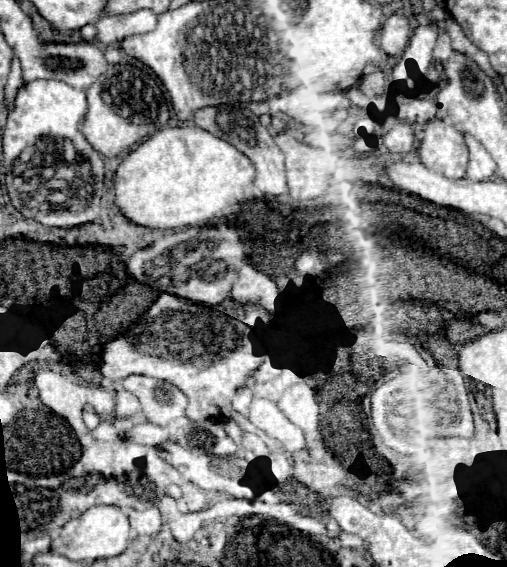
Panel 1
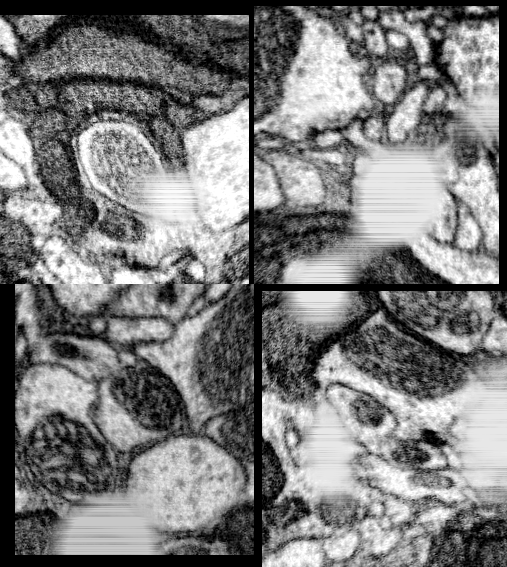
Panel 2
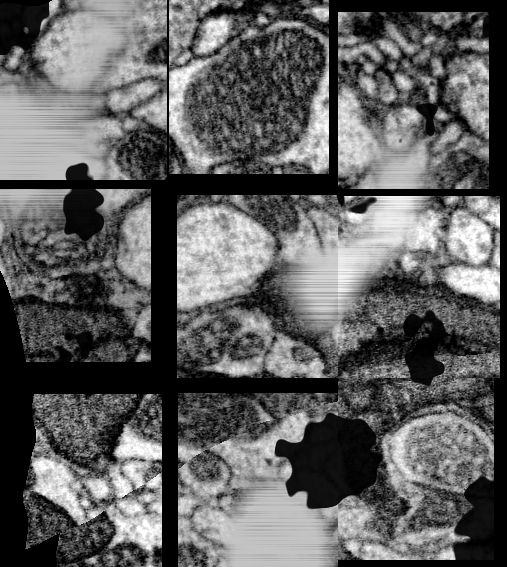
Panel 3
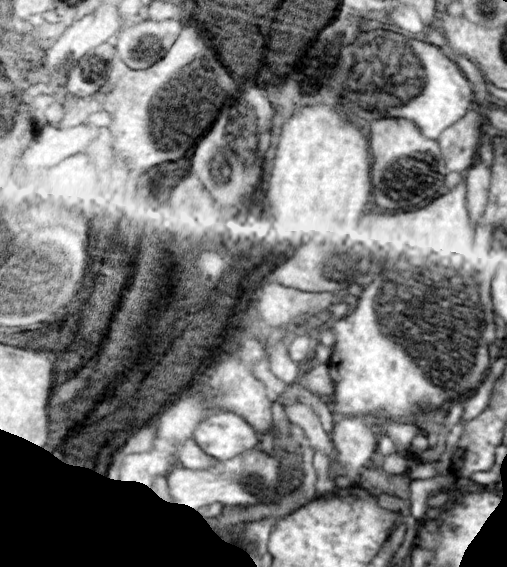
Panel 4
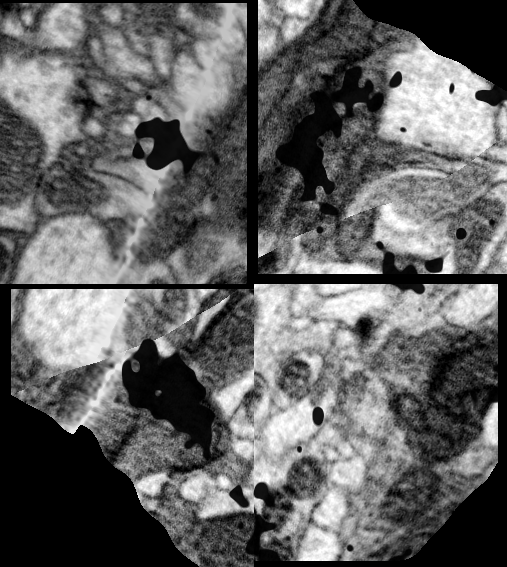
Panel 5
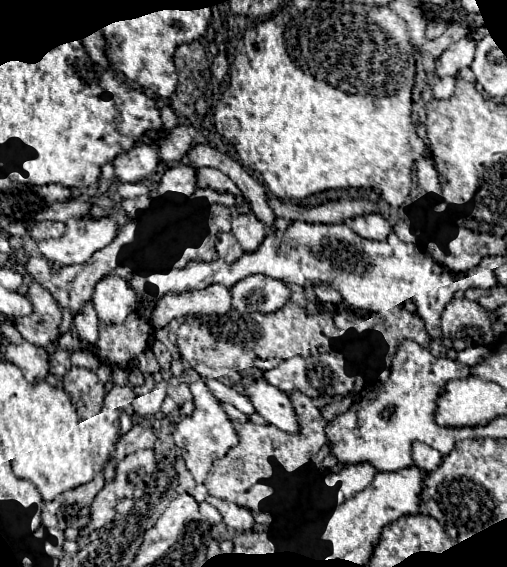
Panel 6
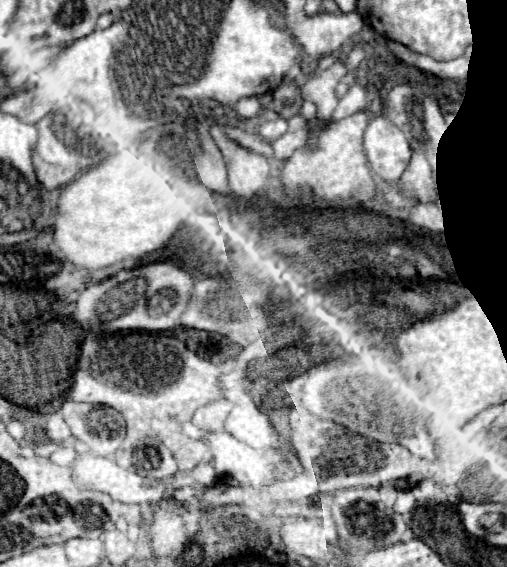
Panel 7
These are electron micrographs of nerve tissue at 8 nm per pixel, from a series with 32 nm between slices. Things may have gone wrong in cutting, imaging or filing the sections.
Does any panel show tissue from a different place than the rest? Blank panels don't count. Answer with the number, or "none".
6

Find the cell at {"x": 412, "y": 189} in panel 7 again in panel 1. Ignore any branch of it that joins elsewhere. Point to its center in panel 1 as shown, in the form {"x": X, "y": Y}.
{"x": 480, "y": 166}

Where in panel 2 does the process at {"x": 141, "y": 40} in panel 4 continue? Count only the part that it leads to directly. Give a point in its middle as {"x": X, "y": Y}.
{"x": 367, "y": 421}

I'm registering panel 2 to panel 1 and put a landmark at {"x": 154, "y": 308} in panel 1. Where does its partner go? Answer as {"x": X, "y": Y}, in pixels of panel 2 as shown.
{"x": 370, "y": 319}

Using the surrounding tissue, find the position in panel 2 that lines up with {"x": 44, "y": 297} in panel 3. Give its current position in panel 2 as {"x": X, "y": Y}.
{"x": 59, "y": 513}

